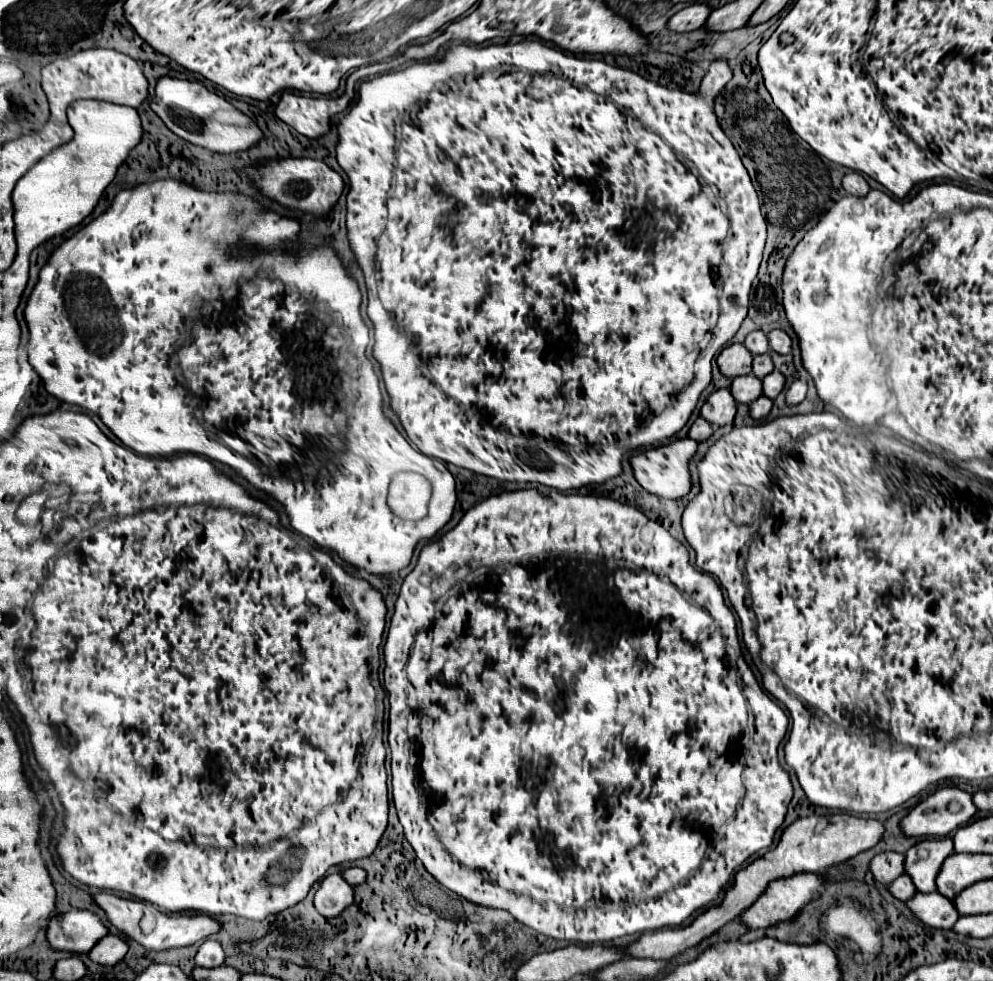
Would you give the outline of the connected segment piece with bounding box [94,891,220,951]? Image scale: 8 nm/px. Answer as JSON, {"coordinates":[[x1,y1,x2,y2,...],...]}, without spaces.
{"coordinates":[[96,893,94,901,100,909,104,909,108,921,122,931,130,941,150,949,150,951,164,951,164,949,172,949,172,947,186,947,192,945,196,941,202,941,206,937,210,937,212,933,216,933,220,929,220,925,206,917,206,915,166,915,160,913,156,907,152,907,150,903,142,903,142,901,132,901,132,899,122,899,114,893]]}

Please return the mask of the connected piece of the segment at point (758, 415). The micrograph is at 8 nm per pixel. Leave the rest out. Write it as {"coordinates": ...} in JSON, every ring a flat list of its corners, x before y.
{"coordinates":[[758,397,754,403,750,403,748,405,748,413,750,413,750,417,752,419,756,419,756,421,760,421,760,419,764,419,766,415,768,415,768,411,772,409,772,401,768,399,768,397]]}

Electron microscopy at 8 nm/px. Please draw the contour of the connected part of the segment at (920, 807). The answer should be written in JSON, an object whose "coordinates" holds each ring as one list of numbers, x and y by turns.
{"coordinates":[[944,787,918,803,902,817,900,829,906,837,946,837,974,817,972,795,958,787]]}

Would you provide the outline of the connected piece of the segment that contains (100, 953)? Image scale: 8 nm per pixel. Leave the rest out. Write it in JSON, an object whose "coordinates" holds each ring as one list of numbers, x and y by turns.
{"coordinates":[[108,933,88,951,88,957,100,965,116,965,124,959,126,951,128,951,128,945,120,937]]}

